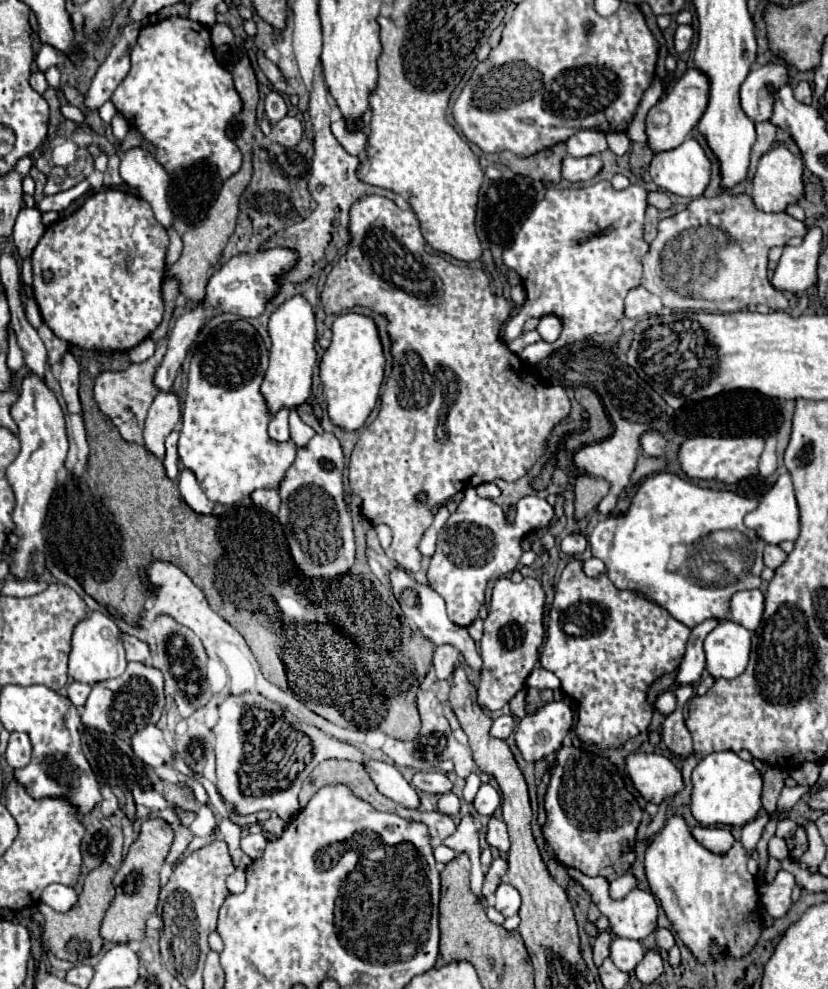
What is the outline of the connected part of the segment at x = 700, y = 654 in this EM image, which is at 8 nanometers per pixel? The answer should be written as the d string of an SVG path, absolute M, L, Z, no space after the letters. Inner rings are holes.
M707 619L701 625L691 629L691 637L687 643L685 657L679 665L679 673L675 683L697 683L705 671L705 651L703 651L703 641L705 637L719 625L719 619Z

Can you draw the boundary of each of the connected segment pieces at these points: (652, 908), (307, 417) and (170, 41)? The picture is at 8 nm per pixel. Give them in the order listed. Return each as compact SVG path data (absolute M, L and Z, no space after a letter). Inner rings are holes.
M545 841L545 851L549 853L551 859L555 859L569 875L575 883L579 883L591 897L591 901L597 905L597 909L601 911L601 915L605 915L609 921L611 921L611 931L617 935L617 937L627 937L627 939L645 939L649 933L653 933L657 929L657 911L659 911L659 905L653 897L653 893L647 893L647 891L641 891L641 889L633 889L625 899L611 899L609 897L609 881L605 877L589 877L589 875L583 875L579 869L575 867L569 867L565 863L561 863L555 855L555 851L549 847L549 843Z
M309 403L299 405L299 407L297 407L297 413L299 413L299 417L301 417L301 421L303 421L303 423L307 423L309 427L313 427L313 429L315 429L315 433L323 433L323 427L319 425L317 417L313 415L313 407L311 407Z
M167 17L141 27L137 45L131 49L131 71L115 89L111 101L127 119L129 127L139 131L143 139L155 147L155 159L169 175L187 169L197 161L213 163L219 169L221 179L229 179L239 171L241 151L227 137L227 125L243 109L243 101L235 91L233 75L221 67L213 55L211 29L207 25L195 23L187 17Z

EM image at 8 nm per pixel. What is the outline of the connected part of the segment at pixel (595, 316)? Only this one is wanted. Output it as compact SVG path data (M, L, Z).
M597 181L587 187L547 189L543 201L523 223L513 247L503 253L505 265L521 275L527 293L521 311L505 325L503 339L507 343L517 339L529 317L549 313L563 321L563 333L553 343L541 340L525 347L523 361L537 365L553 351L593 335L607 335L617 325L623 317L623 299L629 289L639 285L641 259L649 251L643 239L645 209L647 191L637 185L615 191L609 181Z

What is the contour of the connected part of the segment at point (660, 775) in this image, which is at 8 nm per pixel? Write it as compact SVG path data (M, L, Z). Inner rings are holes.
M631 753L627 773L635 789L651 803L661 803L683 791L685 783L675 763L657 753Z

